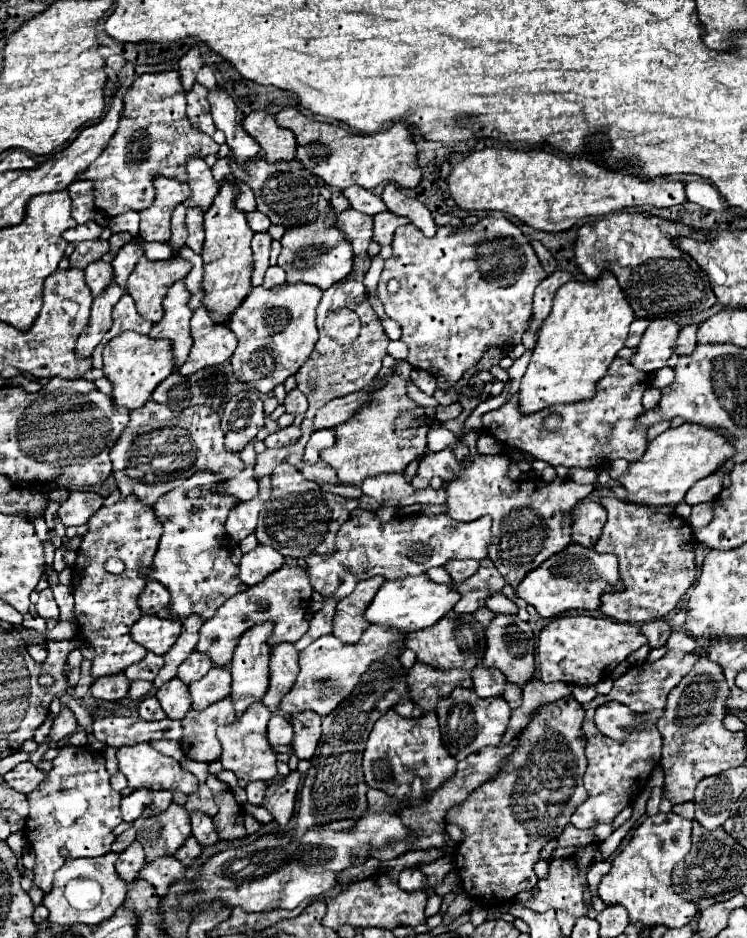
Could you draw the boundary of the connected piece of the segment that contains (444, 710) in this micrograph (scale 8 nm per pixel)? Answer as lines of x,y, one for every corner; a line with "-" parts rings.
456,688
448,698
442,698
436,708
436,716
440,722
442,732
442,744
446,744
446,750
456,760
464,760
466,756
480,752
486,746
498,746
508,720
510,720
510,706
504,698
488,698
480,700
476,692
466,688

